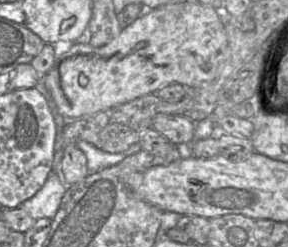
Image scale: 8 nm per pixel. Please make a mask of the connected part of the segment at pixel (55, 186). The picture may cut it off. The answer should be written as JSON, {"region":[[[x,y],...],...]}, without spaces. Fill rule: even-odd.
{"region":[[[51,172],[43,187],[30,199],[19,206],[33,219],[53,220],[69,185],[63,185],[59,177]]]}

